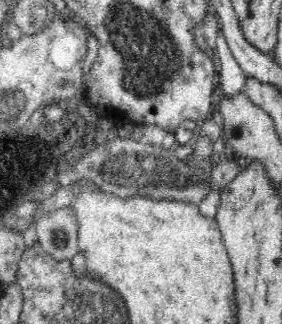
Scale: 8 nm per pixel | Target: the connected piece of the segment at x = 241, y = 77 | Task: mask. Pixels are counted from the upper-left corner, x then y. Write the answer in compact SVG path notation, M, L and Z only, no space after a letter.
M218 25L216 49L221 62L221 71L219 72L220 87L223 95L234 95L240 92L241 88L247 82L248 74L240 67L230 51L226 38L223 36L222 28Z

